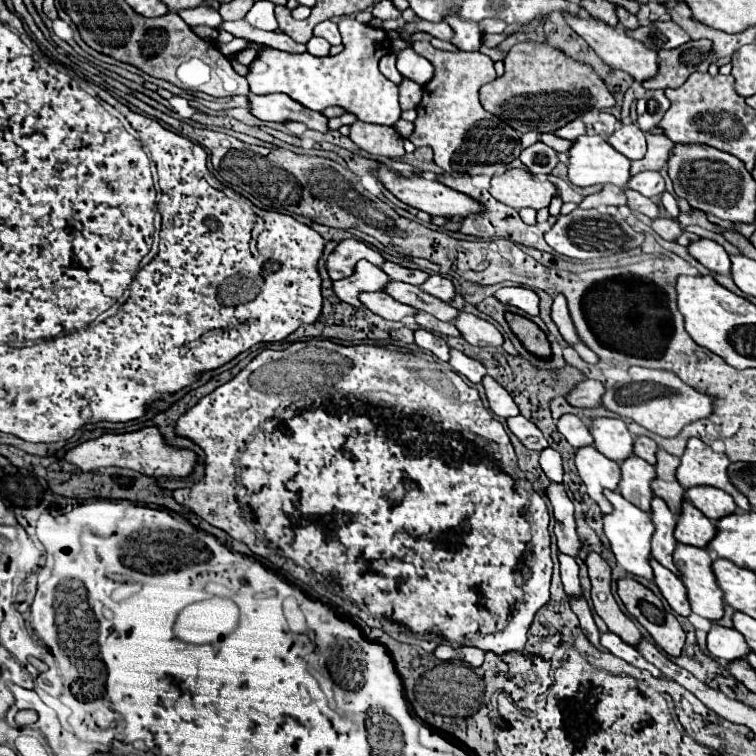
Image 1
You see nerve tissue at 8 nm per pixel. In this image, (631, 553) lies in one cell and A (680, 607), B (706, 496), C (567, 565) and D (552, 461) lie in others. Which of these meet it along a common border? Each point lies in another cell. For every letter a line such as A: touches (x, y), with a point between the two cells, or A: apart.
A: touches (651, 568)
B: apart
C: apart
D: apart

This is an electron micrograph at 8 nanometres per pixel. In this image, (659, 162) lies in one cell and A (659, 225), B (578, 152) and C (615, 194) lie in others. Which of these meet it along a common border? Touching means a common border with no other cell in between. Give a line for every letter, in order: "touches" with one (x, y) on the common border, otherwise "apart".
A: apart
B: touches (630, 168)
C: apart

